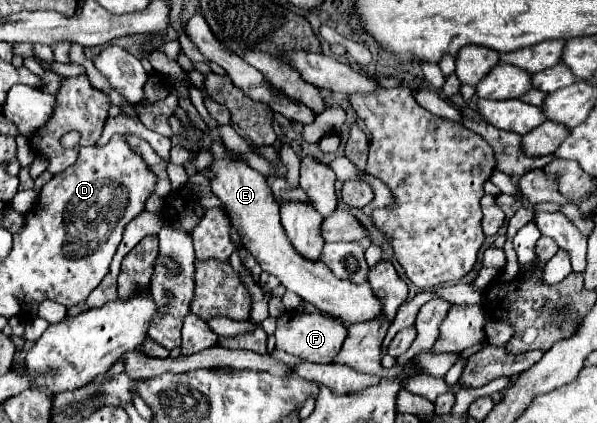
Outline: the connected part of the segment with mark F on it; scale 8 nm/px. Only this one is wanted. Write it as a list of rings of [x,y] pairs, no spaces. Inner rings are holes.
[[[284,312],[278,318],[278,326],[276,326],[276,348],[298,356],[300,360],[306,362],[320,362],[320,364],[330,364],[338,350],[342,348],[342,342],[346,338],[346,328],[342,322],[330,320],[326,316],[320,314],[300,314],[300,312]]]

